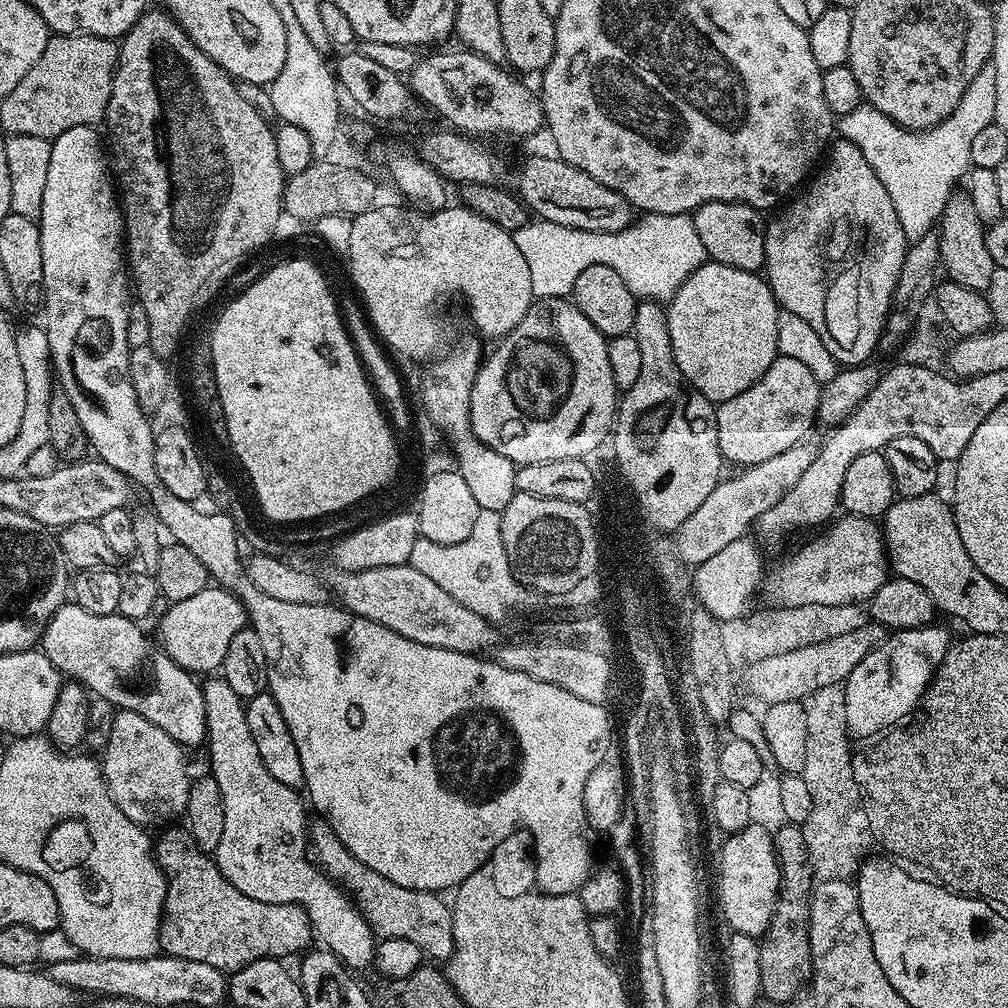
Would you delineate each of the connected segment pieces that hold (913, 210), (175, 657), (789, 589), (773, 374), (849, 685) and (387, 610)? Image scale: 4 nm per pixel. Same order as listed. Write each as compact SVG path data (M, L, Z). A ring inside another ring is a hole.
M985 66L980 73L970 82L966 94L954 106L952 113L942 122L935 124L933 128L924 128L921 132L914 132L911 128L904 128L901 124L895 124L882 110L874 105L862 102L850 114L839 117L838 132L843 139L854 142L866 162L870 162L874 174L878 174L878 182L886 186L886 194L890 194L890 202L894 202L894 214L898 214L898 222L902 222L902 234L910 242L922 238L922 234L933 231L937 227L942 210L952 193L957 189L964 171L969 171L972 159L970 158L970 146L974 137L986 126L994 122L994 102L998 102L998 86L996 75L991 66Z
M209 586L198 590L198 594L190 598L182 598L182 602L169 603L165 616L158 620L158 644L171 660L187 672L212 674L215 668L216 671L223 669L230 641L247 624L248 612L244 609L244 603L227 588Z
M844 514L829 523L827 528L825 536L810 541L785 564L767 573L762 584L762 596L776 604L772 606L784 604L783 607L789 610L808 603L838 607L840 604L867 602L890 579L888 554L875 519Z
M777 355L776 361L754 386L716 408L720 455L729 465L747 466L766 462L766 458L775 458L790 450L790 446L805 439L812 424L817 423L821 387L821 381L816 380L802 362Z
M933 622L926 628L893 631L879 648L866 654L866 658L862 658L862 662L850 670L843 683L849 737L879 737L895 729L903 716L911 714L915 704L917 707L918 698L925 695L934 675L934 660L932 664L931 658L920 648L936 648L937 657L943 658L950 647L947 630L938 625Z
M409 563L402 566L378 566L378 570L336 570L333 573L332 577L327 577L326 583L335 599L349 612L370 618L370 622L378 622L414 642L422 642L422 646L484 654L501 643L500 632L496 629L499 627L493 621L462 606L458 598L446 594L442 586L426 578L426 574L414 570Z

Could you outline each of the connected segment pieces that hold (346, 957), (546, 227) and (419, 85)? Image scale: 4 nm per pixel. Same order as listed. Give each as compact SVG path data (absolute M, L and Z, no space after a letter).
M223 678L205 679L202 687L208 727L206 749L208 748L208 756L212 759L210 774L218 782L218 790L222 790L222 810L226 810L222 842L218 842L214 853L217 870L222 878L226 878L226 882L230 882L230 886L234 886L234 890L242 890L246 898L271 904L296 904L299 908L304 908L312 923L315 939L321 940L324 943L321 945L327 951L333 952L349 969L357 970L356 968L364 968L367 964L369 967L376 955L378 937L351 896L318 868L316 861L312 859L308 846L309 809L306 807L305 797L297 789L282 786L282 782L278 782L278 778L272 777L270 770L266 770L266 765L258 754L258 746L254 743L254 734L250 734L250 725L246 722L245 701L242 697L234 694L234 690L230 690Z
M644 214L617 232L587 232L536 218L511 235L526 258L536 298L571 297L574 282L586 266L610 266L640 300L668 302L682 282L708 260L688 214Z
M459 50L460 52L436 52L433 56L428 56L425 58L417 59L416 65L412 67L412 71L407 73L406 83L409 88L412 89L413 96L416 97L417 101L421 105L424 104L428 108L433 108L442 119L445 120L445 125L451 126L453 129L459 130L461 133L467 134L472 138L484 138L480 136L532 136L536 131L543 129L545 127L544 122L544 108L540 105L539 95L535 91L532 92L523 84L520 79L517 78L507 67L501 66L499 63L496 63L492 60L488 60L485 56L479 56L477 53L474 53L469 50Z

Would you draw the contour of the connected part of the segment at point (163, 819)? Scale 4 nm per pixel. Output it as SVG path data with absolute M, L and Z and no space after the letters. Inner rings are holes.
M117 711L109 738L102 751L104 781L118 810L141 826L167 825L183 817L188 801L190 775L184 765L185 749L166 730L158 730L154 722L146 722L142 714ZM168 820L168 821L167 821Z

